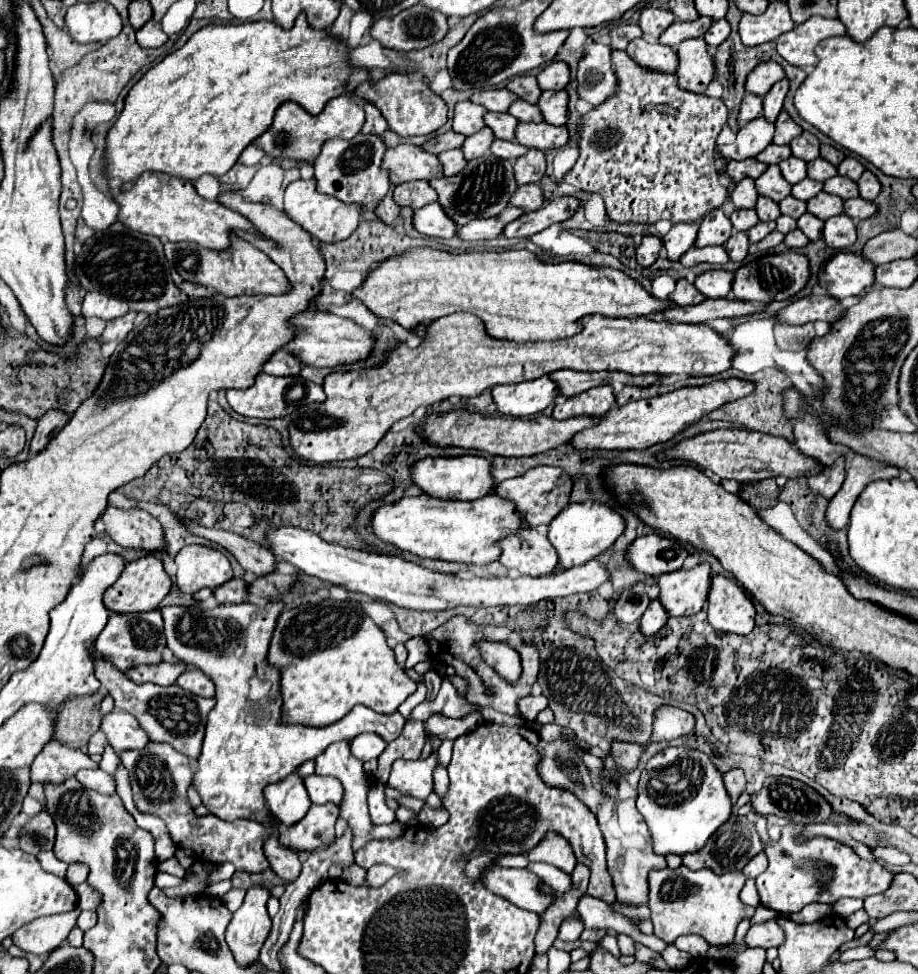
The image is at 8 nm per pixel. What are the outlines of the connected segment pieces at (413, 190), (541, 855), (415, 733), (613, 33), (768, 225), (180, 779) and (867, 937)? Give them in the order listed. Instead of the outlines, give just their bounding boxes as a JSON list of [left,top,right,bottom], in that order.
[[394,180,436,208],[528,832,576,874],[376,720,425,784],[610,24,642,50],[748,222,776,242],[120,742,270,872],[838,928,875,953]]

